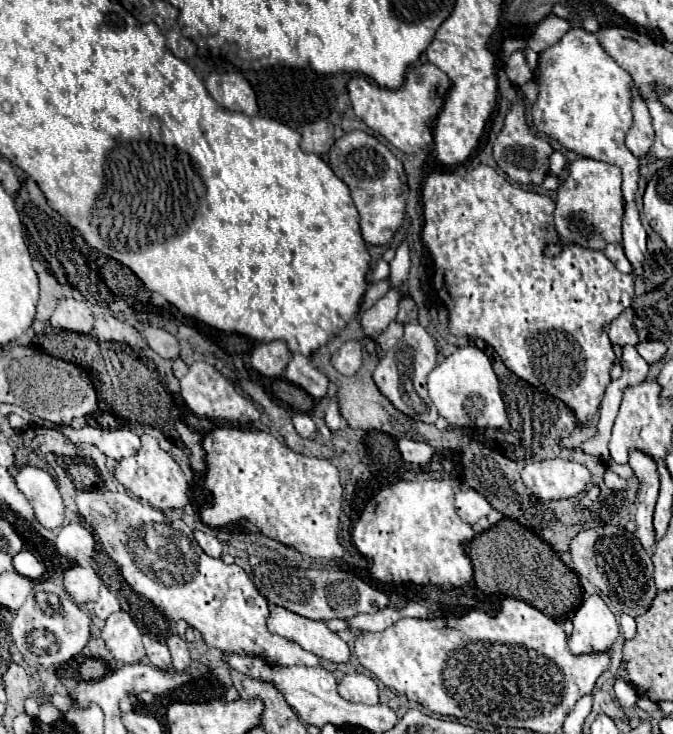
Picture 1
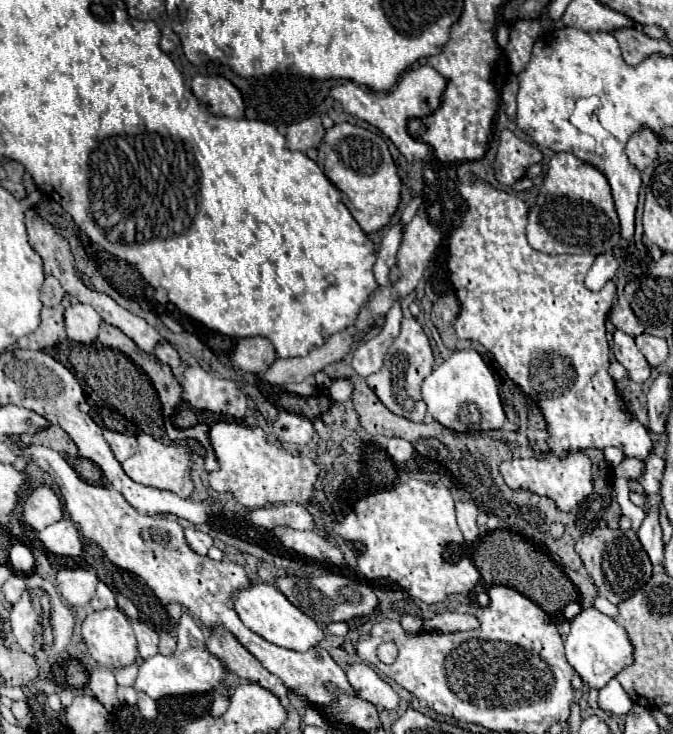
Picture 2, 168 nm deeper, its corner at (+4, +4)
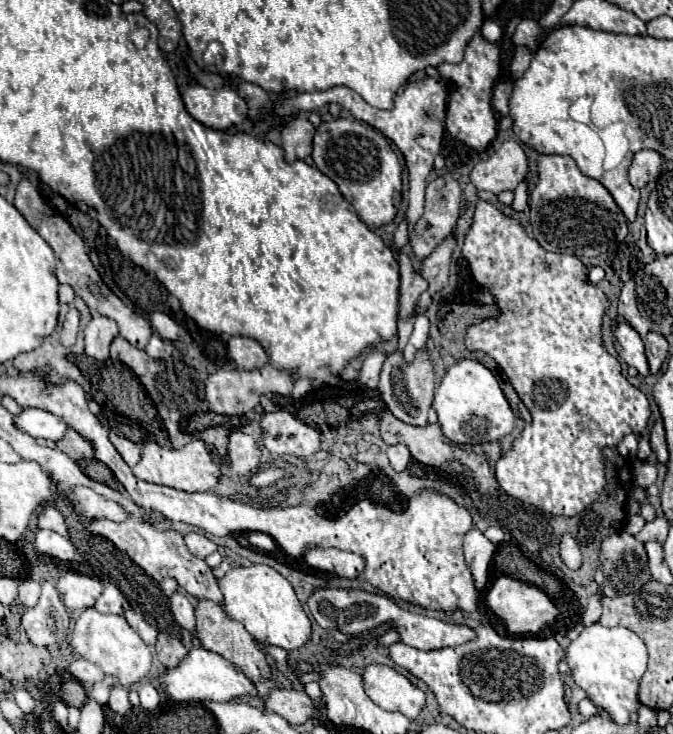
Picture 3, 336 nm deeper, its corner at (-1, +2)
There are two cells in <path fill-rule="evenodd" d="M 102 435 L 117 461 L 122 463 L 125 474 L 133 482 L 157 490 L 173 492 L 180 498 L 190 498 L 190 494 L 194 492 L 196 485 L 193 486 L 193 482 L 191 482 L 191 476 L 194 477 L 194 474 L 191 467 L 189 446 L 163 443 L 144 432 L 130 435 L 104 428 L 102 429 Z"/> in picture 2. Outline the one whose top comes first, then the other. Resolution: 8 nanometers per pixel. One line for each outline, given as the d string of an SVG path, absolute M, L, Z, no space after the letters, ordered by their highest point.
M108 428L102 429L102 435L104 440L107 441L107 444L109 444L109 448L111 448L119 463L128 460L128 458L135 454L138 448L136 435L116 432L114 430L108 430Z
M138 432L136 440L138 440L138 448L135 454L122 462L125 474L137 484L157 490L167 490L177 494L180 498L190 498L196 485L193 486L193 482L191 482L191 476L194 477L194 474L191 467L189 446L163 443L144 432Z

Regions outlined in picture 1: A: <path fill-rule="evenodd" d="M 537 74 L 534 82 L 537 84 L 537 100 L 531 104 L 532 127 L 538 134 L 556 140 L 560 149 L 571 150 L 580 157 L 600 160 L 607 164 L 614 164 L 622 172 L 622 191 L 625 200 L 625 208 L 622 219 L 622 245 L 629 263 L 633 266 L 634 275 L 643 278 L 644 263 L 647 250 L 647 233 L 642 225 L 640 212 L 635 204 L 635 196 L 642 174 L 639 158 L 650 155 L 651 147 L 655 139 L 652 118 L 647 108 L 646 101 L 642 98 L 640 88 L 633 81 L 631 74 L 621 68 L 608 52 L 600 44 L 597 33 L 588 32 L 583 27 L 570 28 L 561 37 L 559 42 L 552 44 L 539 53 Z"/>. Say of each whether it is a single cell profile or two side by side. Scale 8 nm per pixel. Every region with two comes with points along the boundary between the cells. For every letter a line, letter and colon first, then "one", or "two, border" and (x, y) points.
A: two, border (641, 97), (637, 96), (631, 103), (632, 123), (625, 134), (626, 147), (638, 159)

